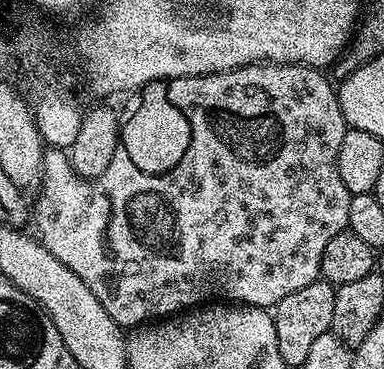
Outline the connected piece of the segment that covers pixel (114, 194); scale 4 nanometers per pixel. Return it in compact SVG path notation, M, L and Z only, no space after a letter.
M249 63L246 67L237 67L231 71L213 71L210 75L161 79L139 87L136 93L129 96L130 104L124 109L121 108L122 133L118 140L118 148L112 157L112 165L108 165L108 169L104 169L104 173L99 179L93 181L81 179L72 169L65 150L46 149L42 166L42 185L36 192L38 205L36 203L32 209L36 223L38 219L39 232L37 231L37 234L40 236L40 242L49 249L52 257L56 257L56 261L64 261L64 265L68 265L68 269L72 269L72 273L76 273L76 277L80 277L80 281L84 281L84 285L88 285L88 289L92 289L92 293L96 293L96 301L100 301L100 305L104 305L104 309L108 309L108 317L112 317L112 321L116 321L123 329L133 329L147 321L157 321L163 317L173 317L187 309L197 308L207 301L229 301L234 305L272 309L277 303L284 301L284 297L288 297L288 293L296 293L296 289L304 289L304 285L319 282L322 273L322 254L328 241L332 241L332 237L336 237L336 233L348 228L348 201L351 197L350 191L344 189L344 181L340 181L340 169L338 168L340 141L344 141L344 133L348 128L344 121L344 113L340 113L340 101L335 84L333 82L330 84L322 75L325 74L319 68L303 67L300 63Z

